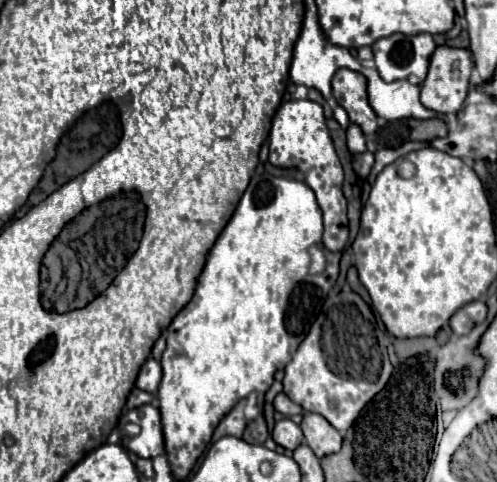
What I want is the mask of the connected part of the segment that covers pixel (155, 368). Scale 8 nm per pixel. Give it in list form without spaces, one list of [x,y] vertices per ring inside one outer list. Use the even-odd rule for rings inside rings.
[[[148,358],[144,362],[144,366],[140,368],[140,374],[136,378],[136,386],[140,390],[146,390],[150,394],[154,394],[158,390],[158,384],[160,384],[160,378],[162,378],[162,368],[160,368],[160,362],[156,362],[154,358]]]

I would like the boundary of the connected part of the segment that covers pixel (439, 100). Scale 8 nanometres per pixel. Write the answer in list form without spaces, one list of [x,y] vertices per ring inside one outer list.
[[[440,46],[430,58],[428,76],[422,82],[422,104],[438,114],[458,114],[466,102],[470,90],[470,74],[474,70],[474,58],[466,48]]]

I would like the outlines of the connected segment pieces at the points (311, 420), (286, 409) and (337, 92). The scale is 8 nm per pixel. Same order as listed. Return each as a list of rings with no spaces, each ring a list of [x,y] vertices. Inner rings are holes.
[[[304,414],[300,428],[306,436],[306,444],[312,448],[312,452],[318,458],[336,454],[342,448],[340,432],[320,414]]]
[[[284,392],[276,396],[276,400],[274,400],[274,408],[276,408],[280,414],[284,414],[284,416],[302,414],[302,408],[300,408],[298,404],[294,404],[294,402],[284,394]]]
[[[342,68],[334,74],[332,80],[332,94],[338,102],[348,112],[348,118],[352,124],[360,126],[364,136],[376,132],[376,114],[372,106],[368,104],[368,94],[366,94],[366,78],[360,72]]]

